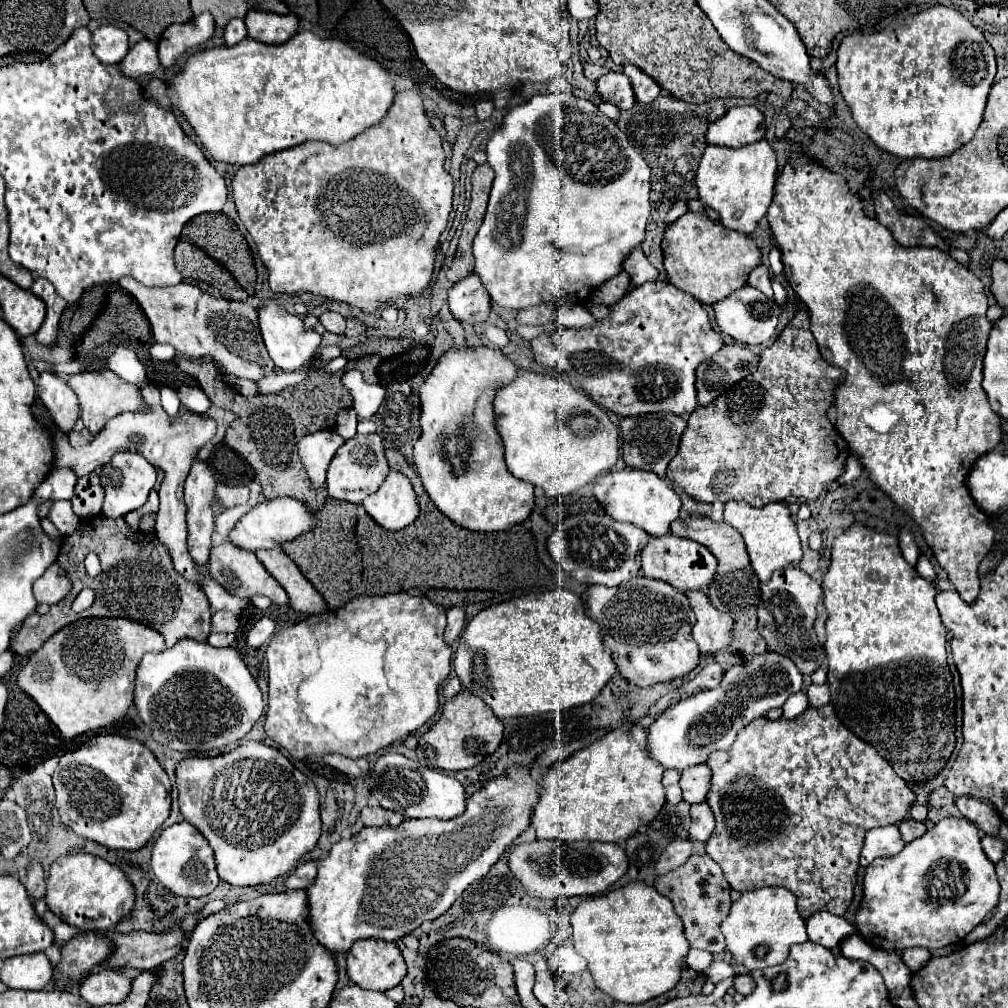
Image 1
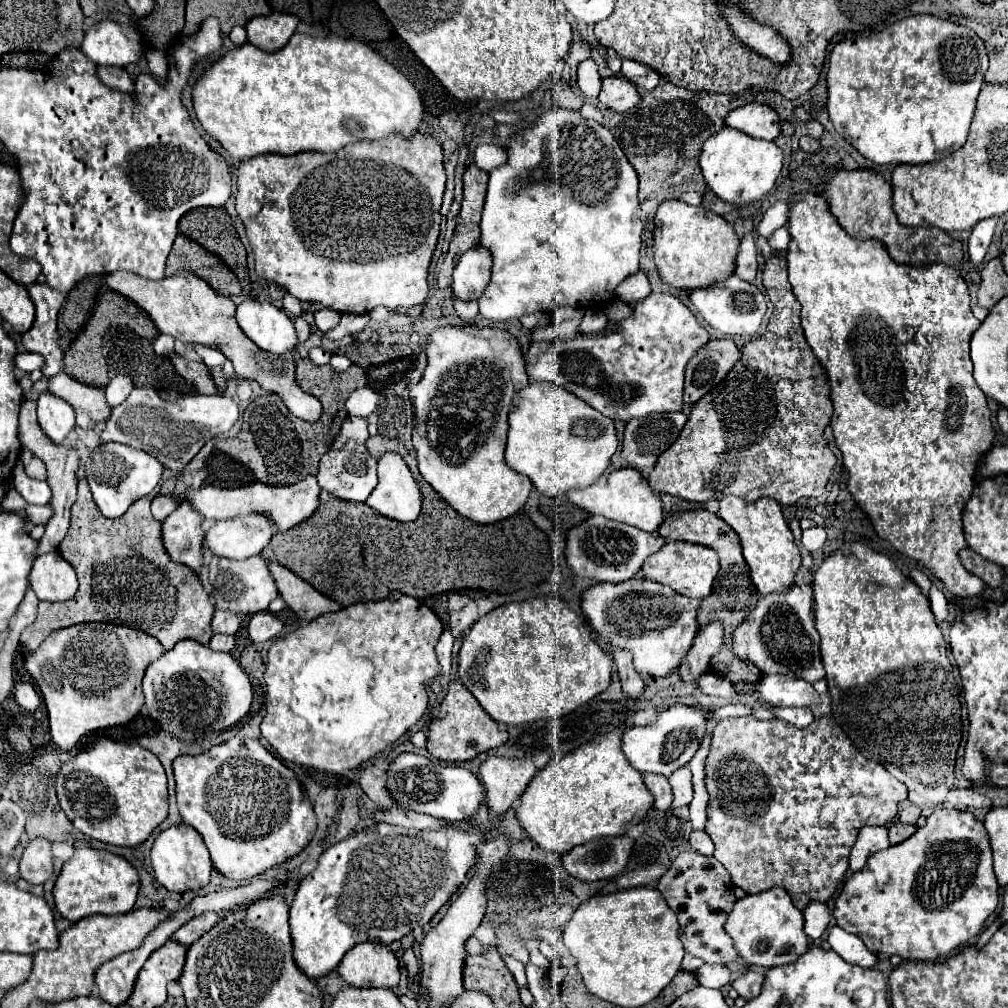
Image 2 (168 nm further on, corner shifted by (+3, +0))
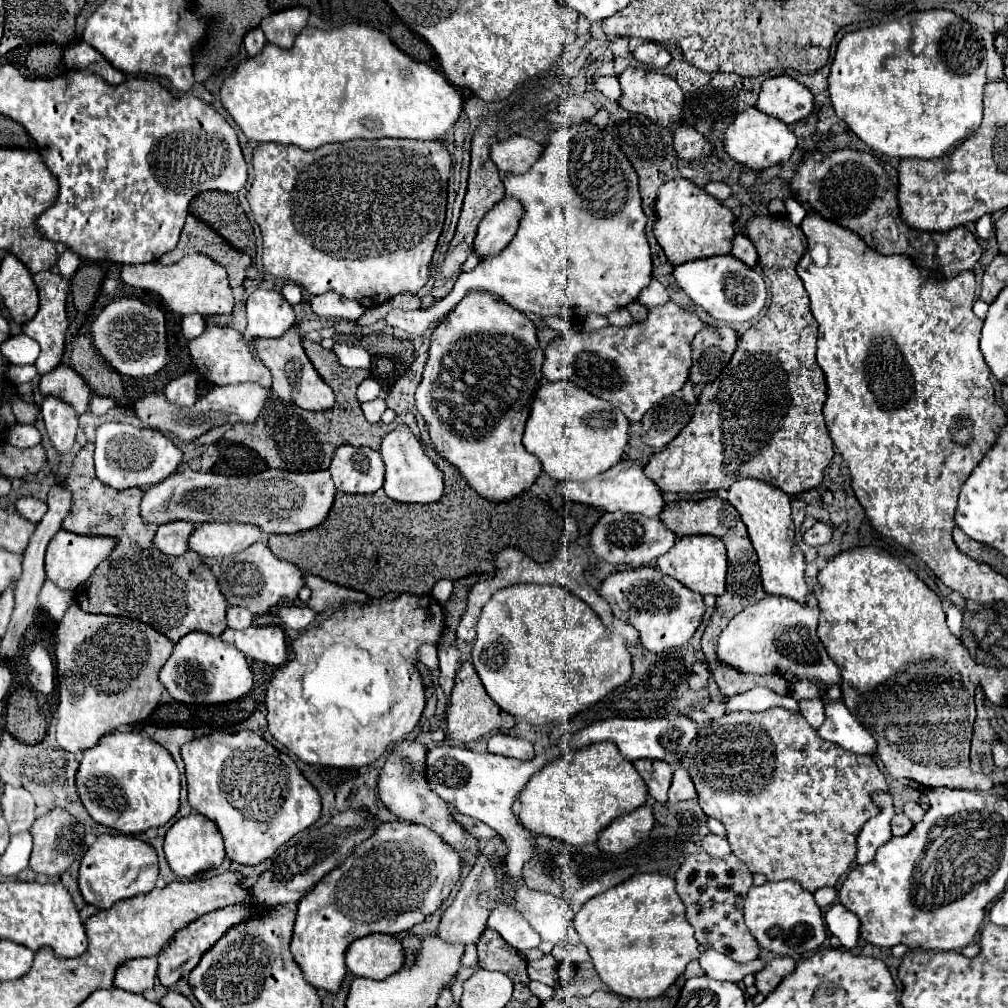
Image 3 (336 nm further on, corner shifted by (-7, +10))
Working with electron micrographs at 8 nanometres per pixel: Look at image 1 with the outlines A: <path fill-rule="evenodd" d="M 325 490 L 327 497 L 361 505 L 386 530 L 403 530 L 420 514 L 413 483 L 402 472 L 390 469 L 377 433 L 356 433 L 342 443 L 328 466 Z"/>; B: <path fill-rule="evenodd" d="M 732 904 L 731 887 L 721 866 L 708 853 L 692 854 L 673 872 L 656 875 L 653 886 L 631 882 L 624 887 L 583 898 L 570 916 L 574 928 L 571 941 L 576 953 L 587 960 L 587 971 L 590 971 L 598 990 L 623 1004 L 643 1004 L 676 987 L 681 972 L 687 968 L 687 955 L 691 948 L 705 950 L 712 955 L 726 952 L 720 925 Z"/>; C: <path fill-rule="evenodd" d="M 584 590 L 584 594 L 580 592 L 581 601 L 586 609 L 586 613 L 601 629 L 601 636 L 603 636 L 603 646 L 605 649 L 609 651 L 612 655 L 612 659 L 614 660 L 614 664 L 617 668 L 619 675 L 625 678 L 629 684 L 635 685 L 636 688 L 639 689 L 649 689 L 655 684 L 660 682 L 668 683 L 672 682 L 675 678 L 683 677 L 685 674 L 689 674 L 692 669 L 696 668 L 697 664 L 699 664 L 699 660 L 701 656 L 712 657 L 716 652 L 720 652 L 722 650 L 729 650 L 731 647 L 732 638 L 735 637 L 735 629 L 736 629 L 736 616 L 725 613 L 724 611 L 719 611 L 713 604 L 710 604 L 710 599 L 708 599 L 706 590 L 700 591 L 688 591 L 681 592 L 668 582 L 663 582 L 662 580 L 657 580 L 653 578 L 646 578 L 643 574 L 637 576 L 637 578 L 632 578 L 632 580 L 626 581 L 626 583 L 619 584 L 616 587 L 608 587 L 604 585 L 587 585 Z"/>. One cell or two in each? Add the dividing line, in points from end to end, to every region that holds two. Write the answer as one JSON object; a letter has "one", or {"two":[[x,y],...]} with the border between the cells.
{"A":{"two":[[391,469],[377,489],[362,504]]},"B":{"two":[[653,886],[671,902],[673,909],[681,920],[683,932],[690,948]]},"C":{"two":[[685,593],[694,614],[691,636],[697,644],[701,655]]}}

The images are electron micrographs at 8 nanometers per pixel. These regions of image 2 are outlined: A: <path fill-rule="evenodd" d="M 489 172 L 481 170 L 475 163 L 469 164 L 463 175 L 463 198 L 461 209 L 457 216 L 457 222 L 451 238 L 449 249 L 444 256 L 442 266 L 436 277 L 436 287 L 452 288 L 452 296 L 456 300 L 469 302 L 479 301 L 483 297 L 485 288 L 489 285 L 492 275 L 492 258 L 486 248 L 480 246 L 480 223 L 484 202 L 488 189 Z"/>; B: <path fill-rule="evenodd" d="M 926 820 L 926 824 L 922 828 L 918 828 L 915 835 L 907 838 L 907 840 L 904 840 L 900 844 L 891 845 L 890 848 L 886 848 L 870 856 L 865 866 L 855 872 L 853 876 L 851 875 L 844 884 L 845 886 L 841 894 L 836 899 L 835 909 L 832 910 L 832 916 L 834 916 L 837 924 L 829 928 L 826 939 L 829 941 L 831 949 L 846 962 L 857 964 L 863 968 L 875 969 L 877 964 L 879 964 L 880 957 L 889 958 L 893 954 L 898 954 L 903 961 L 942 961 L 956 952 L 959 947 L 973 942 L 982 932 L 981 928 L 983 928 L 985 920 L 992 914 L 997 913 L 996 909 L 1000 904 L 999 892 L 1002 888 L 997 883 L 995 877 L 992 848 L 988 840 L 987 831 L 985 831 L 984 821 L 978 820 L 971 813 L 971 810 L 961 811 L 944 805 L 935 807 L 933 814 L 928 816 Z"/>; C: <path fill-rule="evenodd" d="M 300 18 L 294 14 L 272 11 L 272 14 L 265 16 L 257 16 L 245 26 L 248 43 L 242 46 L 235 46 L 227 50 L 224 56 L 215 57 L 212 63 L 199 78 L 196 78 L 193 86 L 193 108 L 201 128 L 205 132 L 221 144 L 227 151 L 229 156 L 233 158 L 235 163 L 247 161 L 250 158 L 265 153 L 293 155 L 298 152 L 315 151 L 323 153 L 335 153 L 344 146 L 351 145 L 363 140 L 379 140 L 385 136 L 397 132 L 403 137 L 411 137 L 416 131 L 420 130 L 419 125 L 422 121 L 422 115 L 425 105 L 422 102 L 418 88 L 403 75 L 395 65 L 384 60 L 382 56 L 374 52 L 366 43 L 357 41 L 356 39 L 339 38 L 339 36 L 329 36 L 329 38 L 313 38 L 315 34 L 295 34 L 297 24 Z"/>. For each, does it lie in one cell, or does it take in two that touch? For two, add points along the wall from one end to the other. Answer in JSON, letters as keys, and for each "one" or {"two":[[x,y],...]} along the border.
{"A":{"two":[[479,245],[477,244],[470,248],[456,262],[451,273],[450,286]]},"B":{"two":[[835,925],[855,935],[867,948],[881,956]]},"C":{"two":[[294,33],[280,48],[274,51],[267,51],[252,43],[248,43]]}}

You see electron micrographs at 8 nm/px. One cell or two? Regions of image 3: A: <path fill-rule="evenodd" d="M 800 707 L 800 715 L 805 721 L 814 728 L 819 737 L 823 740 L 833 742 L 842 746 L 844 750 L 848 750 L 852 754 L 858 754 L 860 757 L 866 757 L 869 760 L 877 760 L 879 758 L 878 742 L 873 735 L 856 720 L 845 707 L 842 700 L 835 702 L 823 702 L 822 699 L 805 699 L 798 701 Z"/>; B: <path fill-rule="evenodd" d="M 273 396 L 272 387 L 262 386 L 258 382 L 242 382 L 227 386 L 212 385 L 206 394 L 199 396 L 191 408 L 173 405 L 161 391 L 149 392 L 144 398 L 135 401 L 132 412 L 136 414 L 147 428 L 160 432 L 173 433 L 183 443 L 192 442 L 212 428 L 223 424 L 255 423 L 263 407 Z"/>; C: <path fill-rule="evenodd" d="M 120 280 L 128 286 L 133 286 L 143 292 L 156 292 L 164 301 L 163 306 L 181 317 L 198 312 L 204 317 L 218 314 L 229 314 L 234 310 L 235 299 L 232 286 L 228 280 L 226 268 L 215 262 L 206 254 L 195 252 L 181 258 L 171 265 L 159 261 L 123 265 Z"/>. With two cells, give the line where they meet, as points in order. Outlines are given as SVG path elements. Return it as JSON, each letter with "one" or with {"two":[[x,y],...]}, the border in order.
{"A":{"two":[[825,702],[823,705],[824,720],[815,730]]},"B":"one","C":"one"}

